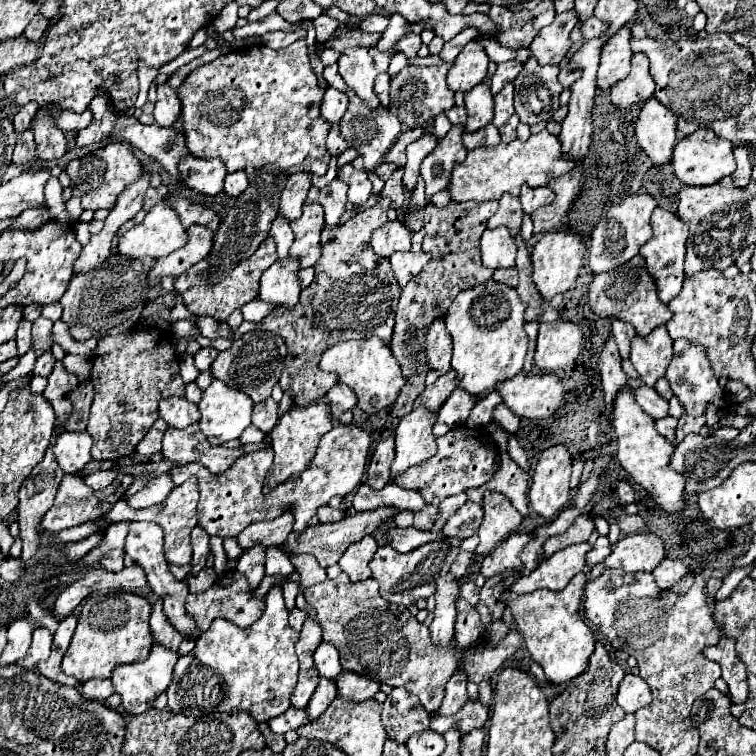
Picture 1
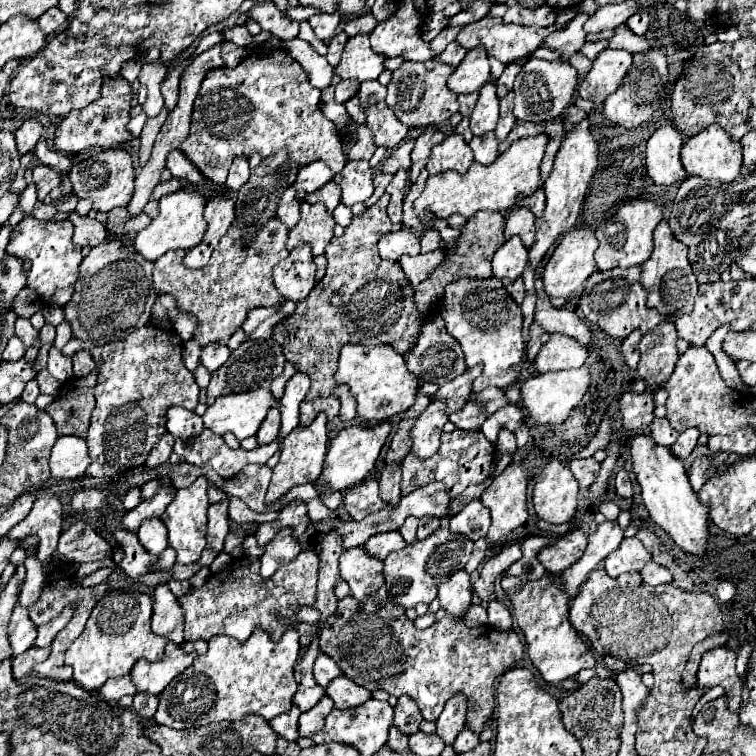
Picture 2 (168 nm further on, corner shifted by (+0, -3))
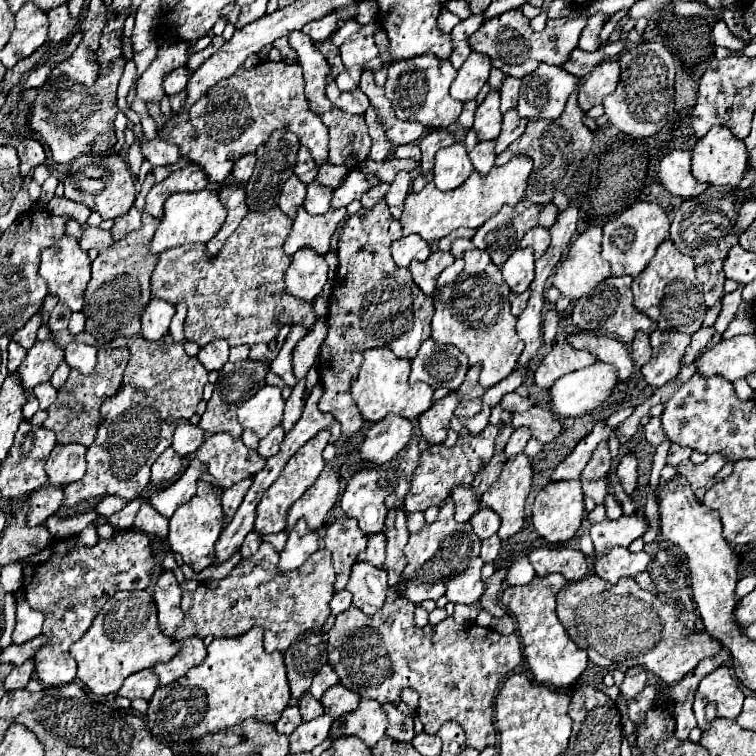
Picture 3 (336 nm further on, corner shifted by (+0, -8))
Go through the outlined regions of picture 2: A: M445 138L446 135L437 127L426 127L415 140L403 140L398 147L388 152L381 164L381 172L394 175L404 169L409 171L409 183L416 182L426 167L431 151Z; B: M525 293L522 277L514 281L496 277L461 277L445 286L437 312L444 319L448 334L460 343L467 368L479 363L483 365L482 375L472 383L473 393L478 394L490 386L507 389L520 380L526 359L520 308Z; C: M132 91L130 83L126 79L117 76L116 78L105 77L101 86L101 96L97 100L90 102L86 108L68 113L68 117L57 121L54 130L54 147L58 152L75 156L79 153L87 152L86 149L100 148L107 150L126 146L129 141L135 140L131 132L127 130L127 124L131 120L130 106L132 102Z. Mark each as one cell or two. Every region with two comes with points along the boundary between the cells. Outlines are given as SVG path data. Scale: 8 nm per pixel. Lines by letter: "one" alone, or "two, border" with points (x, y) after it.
A: two, border (415, 140), (410, 153), (411, 163), (408, 168), (409, 170)
B: two, border (501, 279), (500, 281), (505, 290), (519, 305)
C: one

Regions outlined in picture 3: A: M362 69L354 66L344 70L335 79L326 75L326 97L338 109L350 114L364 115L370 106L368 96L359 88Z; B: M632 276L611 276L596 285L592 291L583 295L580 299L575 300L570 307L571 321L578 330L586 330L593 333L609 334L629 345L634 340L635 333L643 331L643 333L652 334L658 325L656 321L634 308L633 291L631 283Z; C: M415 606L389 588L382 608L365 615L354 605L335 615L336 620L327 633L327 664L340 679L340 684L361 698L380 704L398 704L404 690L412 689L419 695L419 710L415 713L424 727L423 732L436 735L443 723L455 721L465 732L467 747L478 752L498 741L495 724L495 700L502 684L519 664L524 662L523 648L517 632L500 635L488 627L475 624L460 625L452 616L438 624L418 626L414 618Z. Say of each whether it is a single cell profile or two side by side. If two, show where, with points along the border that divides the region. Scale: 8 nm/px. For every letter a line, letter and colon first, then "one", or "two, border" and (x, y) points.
A: two, border (335, 79), (335, 84), (342, 91), (358, 88)
B: one
C: one

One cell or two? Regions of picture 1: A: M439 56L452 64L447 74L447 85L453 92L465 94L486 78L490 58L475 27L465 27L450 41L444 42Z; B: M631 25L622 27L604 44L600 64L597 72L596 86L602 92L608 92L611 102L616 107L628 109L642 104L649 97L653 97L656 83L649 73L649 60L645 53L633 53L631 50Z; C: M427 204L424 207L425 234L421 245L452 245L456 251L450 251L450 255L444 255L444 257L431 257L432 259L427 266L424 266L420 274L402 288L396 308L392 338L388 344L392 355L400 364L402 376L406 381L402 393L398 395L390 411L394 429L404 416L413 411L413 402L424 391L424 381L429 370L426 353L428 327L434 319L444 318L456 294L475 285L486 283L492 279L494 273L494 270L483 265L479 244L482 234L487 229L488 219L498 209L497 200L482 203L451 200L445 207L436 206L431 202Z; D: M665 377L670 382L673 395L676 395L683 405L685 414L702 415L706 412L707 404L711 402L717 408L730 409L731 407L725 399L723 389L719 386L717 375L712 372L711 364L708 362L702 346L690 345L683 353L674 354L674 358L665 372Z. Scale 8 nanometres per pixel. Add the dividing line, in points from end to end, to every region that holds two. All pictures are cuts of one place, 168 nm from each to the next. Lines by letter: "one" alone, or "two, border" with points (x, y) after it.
A: two, border (479, 39), (470, 40), (455, 56), (452, 64)
B: two, border (633, 53), (630, 58), (629, 73), (623, 79), (615, 82), (606, 91)
C: one
D: one

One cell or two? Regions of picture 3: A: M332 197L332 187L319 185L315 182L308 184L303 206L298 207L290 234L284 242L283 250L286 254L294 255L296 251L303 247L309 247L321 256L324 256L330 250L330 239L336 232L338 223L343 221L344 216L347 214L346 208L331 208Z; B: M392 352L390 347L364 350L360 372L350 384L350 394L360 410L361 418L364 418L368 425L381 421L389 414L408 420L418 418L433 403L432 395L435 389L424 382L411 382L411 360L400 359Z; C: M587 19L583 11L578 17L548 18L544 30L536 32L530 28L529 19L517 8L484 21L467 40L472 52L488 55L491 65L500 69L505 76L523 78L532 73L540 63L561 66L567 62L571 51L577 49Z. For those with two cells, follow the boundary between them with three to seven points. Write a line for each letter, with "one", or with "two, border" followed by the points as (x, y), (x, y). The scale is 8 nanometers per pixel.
A: two, border (303, 205), (311, 214), (323, 213), (331, 208)
B: one
C: one

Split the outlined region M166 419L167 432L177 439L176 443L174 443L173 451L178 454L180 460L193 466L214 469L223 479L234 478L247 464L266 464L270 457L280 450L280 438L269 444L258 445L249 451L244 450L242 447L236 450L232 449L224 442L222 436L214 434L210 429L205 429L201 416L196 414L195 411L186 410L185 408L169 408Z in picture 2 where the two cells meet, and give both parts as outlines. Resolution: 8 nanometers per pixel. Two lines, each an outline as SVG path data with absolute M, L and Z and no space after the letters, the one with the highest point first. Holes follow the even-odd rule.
M169 408L166 419L167 432L176 439L193 438L205 430L201 416L185 408Z
M205 429L196 437L177 439L176 443L174 443L173 451L178 454L183 463L198 467L209 467L209 469L214 469L221 478L231 479L236 474L239 474L247 464L266 464L270 457L280 450L280 442L281 440L278 438L272 443L258 445L253 450L244 450L242 447L235 450L224 442L222 436L214 434L210 429Z

